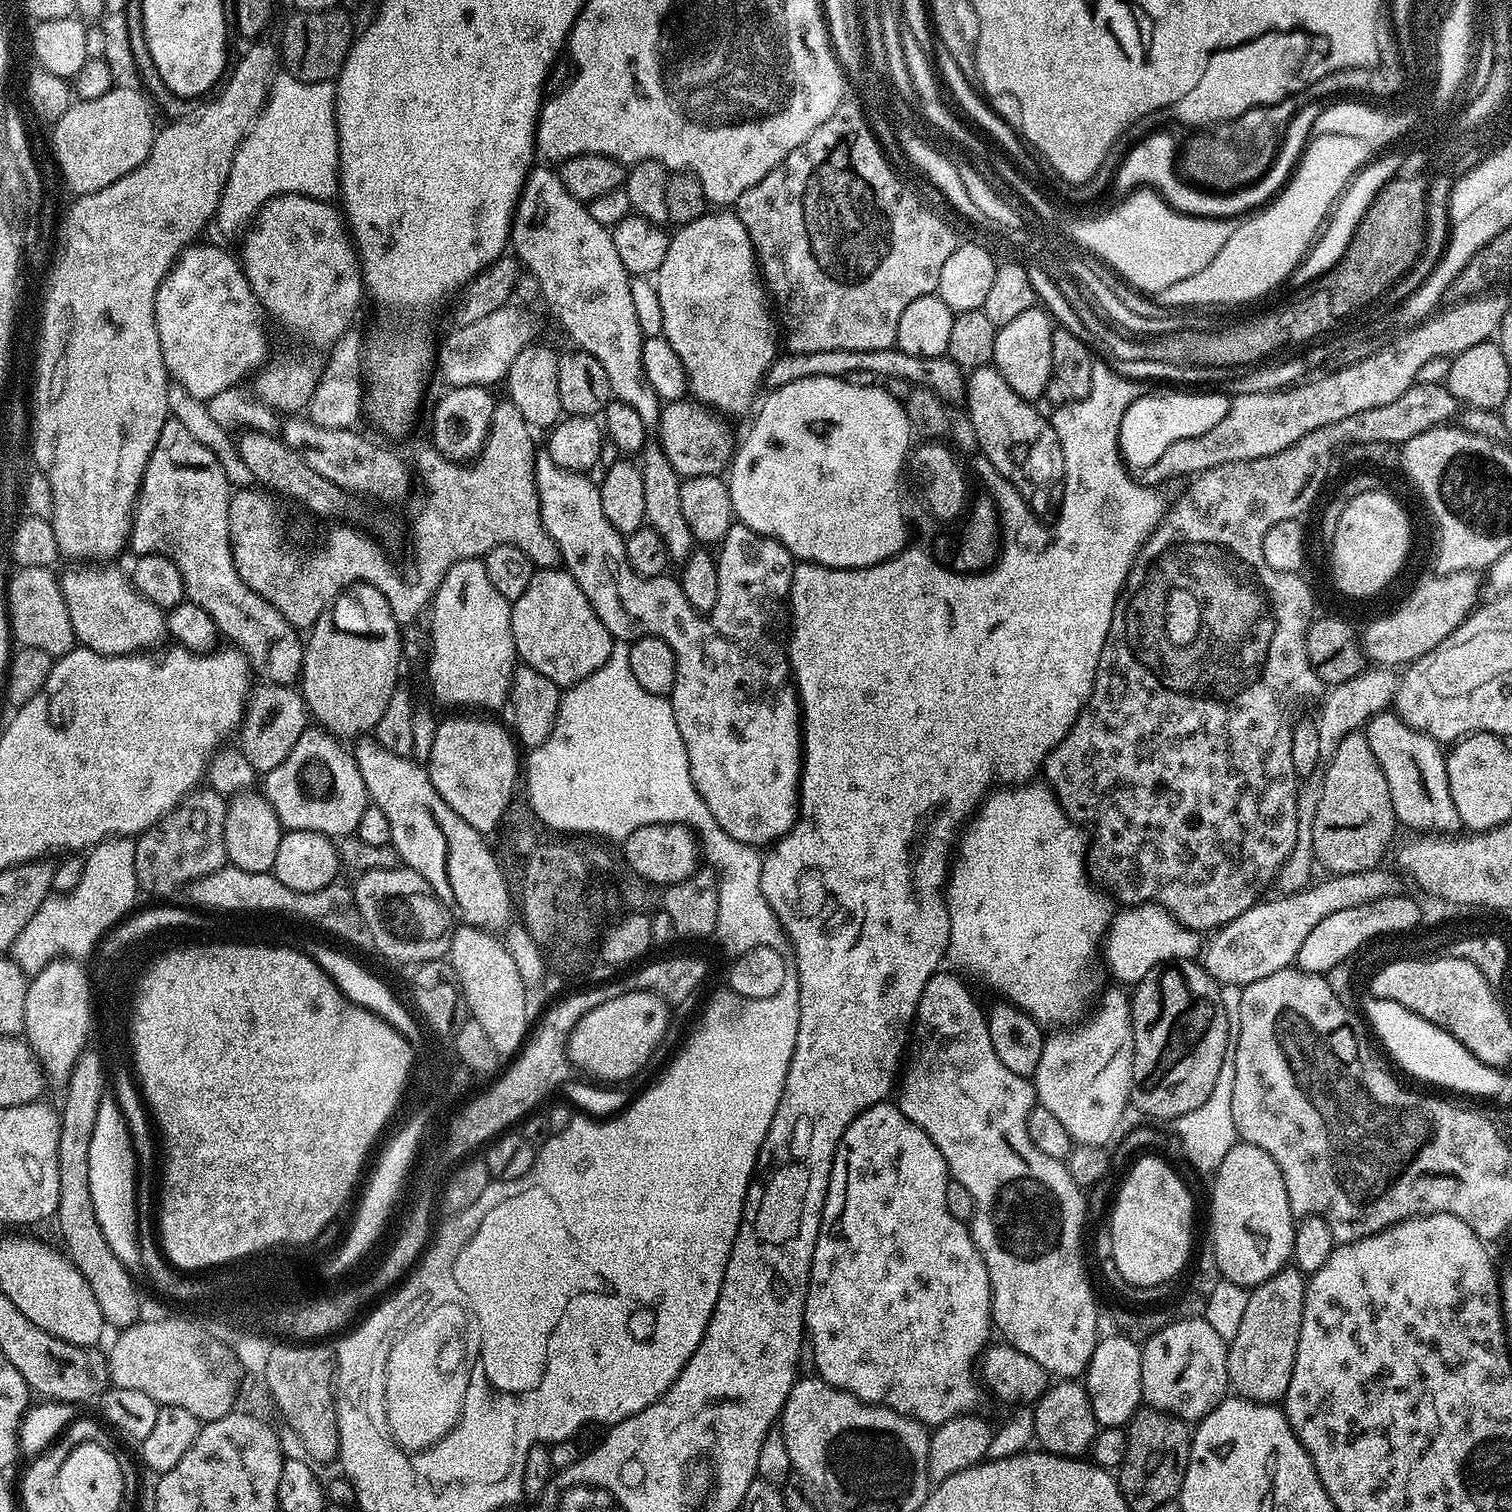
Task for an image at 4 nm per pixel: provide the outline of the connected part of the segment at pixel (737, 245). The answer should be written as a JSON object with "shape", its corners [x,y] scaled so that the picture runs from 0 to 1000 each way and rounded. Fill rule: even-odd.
{"shape":[[[471,139],[468,142],[462,144],[459,147],[450,148],[444,154],[440,165],[440,171],[438,171],[438,176],[433,181],[433,187],[435,194],[435,199],[438,202],[438,213],[439,214],[438,223],[445,229],[446,234],[453,245],[454,251],[454,259],[460,267],[465,267],[469,271],[473,271],[477,276],[492,275],[498,272],[501,267],[500,259],[504,257],[504,252],[506,251],[508,243],[515,235],[515,214],[512,211],[511,204],[509,203],[509,196],[507,192],[507,188],[501,179],[500,174],[500,167],[497,165],[496,157],[493,155],[493,149],[487,144],[484,139]]]}

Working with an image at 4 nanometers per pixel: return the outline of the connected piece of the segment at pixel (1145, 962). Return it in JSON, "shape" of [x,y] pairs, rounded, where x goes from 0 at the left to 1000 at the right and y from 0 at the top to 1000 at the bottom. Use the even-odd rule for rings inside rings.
{"shape":[[[749,598],[741,600],[736,605],[735,613],[733,614],[731,624],[729,627],[729,635],[730,632],[733,642],[735,642],[735,648],[740,649],[743,646],[752,646],[755,648],[758,647],[758,644],[761,642],[763,642],[763,639],[772,638],[776,635],[787,635],[793,633],[794,630],[794,620],[789,616],[788,614],[779,610],[768,598]]]}

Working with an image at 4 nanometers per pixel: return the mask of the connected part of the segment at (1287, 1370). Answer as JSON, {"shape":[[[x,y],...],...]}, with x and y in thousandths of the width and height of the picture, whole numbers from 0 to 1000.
{"shape":[[[851,837],[845,843],[843,843],[840,845],[837,845],[837,848],[831,850],[825,856],[824,861],[824,866],[821,871],[821,875],[819,877],[819,882],[816,882],[816,885],[812,889],[812,915],[814,920],[818,924],[823,926],[828,926],[830,929],[844,929],[849,927],[851,919],[853,917],[853,909],[856,909],[856,898],[858,896],[858,882],[861,880],[861,866],[864,861],[864,844],[859,839],[856,837]]]}

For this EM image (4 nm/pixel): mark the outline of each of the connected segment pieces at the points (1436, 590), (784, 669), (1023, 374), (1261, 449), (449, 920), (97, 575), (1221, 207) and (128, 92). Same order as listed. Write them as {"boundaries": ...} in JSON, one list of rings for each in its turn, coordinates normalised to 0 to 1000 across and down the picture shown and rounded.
{"boundaries":[[[[962,378],[953,381],[951,384],[942,386],[933,399],[927,405],[924,405],[918,409],[913,410],[912,413],[906,413],[901,418],[902,433],[910,440],[931,440],[940,435],[951,425],[954,425],[979,399],[980,381],[979,378]]],[[[357,300],[354,302],[354,321],[356,321],[356,335],[358,340],[358,348],[366,356],[366,358],[370,364],[370,369],[372,375],[378,380],[380,385],[382,385],[382,390],[388,393],[390,401],[396,406],[398,414],[408,424],[417,425],[424,423],[425,421],[436,421],[446,430],[447,436],[447,450],[446,456],[444,459],[444,469],[446,470],[446,478],[448,478],[448,485],[451,485],[451,491],[454,493],[454,501],[456,507],[456,515],[470,538],[472,538],[472,544],[491,558],[503,560],[503,558],[510,559],[511,557],[519,553],[524,548],[524,545],[528,542],[528,535],[529,533],[529,503],[530,502],[530,477],[529,475],[529,464],[526,460],[526,453],[524,451],[522,442],[521,441],[521,429],[520,428],[520,400],[522,397],[524,390],[524,376],[525,375],[525,368],[524,366],[520,364],[517,361],[516,358],[511,357],[509,354],[501,353],[496,351],[496,348],[489,345],[485,346],[484,350],[479,354],[478,357],[475,360],[475,370],[474,376],[475,377],[475,398],[472,398],[472,403],[468,405],[467,409],[458,403],[456,398],[454,398],[454,393],[451,393],[451,388],[449,383],[443,382],[444,380],[438,381],[423,381],[417,374],[414,369],[413,363],[413,355],[411,354],[403,345],[401,345],[401,340],[398,340],[397,334],[397,323],[394,317],[390,316],[386,312],[378,312],[372,311],[366,303],[362,300]]],[[[686,202],[673,208],[671,213],[665,213],[665,216],[660,218],[659,226],[657,226],[657,234],[656,241],[665,250],[668,258],[673,261],[677,265],[683,266],[687,265],[687,262],[693,257],[693,251],[696,251],[696,248],[696,220],[697,214]]],[[[989,192],[982,192],[958,202],[960,204],[950,206],[933,216],[931,222],[925,223],[921,228],[911,233],[908,232],[898,239],[884,243],[884,246],[879,249],[873,249],[866,254],[860,253],[843,259],[829,258],[821,260],[814,265],[811,276],[806,282],[798,287],[776,292],[766,306],[757,310],[756,319],[767,321],[769,317],[775,317],[777,315],[788,315],[811,306],[845,300],[856,295],[858,290],[864,290],[864,287],[874,282],[888,279],[888,276],[893,276],[893,274],[901,274],[901,271],[909,271],[909,269],[919,269],[922,263],[930,261],[930,258],[938,252],[939,245],[943,239],[952,235],[964,235],[967,231],[972,231],[972,229],[987,225],[991,220],[999,198],[996,194],[987,192]]],[[[265,573],[239,577],[235,582],[236,602],[241,610],[243,618],[253,632],[265,635],[271,639],[296,633],[296,627],[299,625],[300,606],[288,593],[279,578]]],[[[48,372],[42,379],[39,379],[40,390],[44,396],[44,403],[46,403],[46,414],[49,414],[51,424],[68,434],[85,434],[87,431],[103,429],[105,427],[103,425],[111,421],[109,403],[97,397],[87,386],[85,379],[75,374],[74,372]]],[[[772,86],[761,88],[757,93],[753,93],[743,103],[743,106],[739,110],[737,117],[737,124],[739,124],[741,128],[746,128],[749,125],[761,124],[767,128],[774,137],[783,142],[812,146],[820,144],[831,136],[838,135],[849,124],[849,120],[845,120],[845,123],[841,123],[840,120],[837,120],[837,117],[834,116],[822,126],[797,126],[783,118],[779,110],[779,95],[778,98],[777,91],[771,87]]],[[[75,58],[67,65],[62,66],[51,65],[41,75],[40,79],[36,80],[34,87],[34,101],[37,103],[37,108],[42,116],[42,119],[48,124],[48,128],[55,128],[64,127],[86,115],[97,104],[101,99],[101,93],[103,93],[104,87],[104,83],[101,83],[101,71],[99,64],[92,58],[89,59]]]]}

